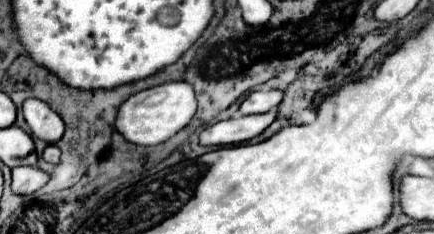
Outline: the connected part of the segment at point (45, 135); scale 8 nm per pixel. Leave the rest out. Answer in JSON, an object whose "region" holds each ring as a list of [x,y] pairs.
{"region":[[[27,99],[23,103],[23,115],[33,137],[49,145],[55,145],[63,137],[63,119],[47,103],[39,99]]]}

